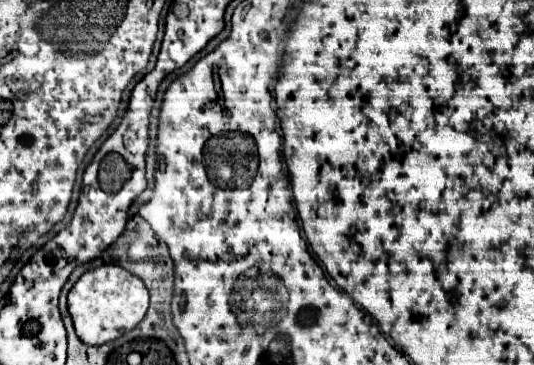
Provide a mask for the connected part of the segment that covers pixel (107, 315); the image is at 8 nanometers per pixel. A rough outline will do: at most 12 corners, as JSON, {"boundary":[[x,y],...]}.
{"boundary":[[120,266],[88,270],[68,292],[78,338],[102,346],[148,310]]}

